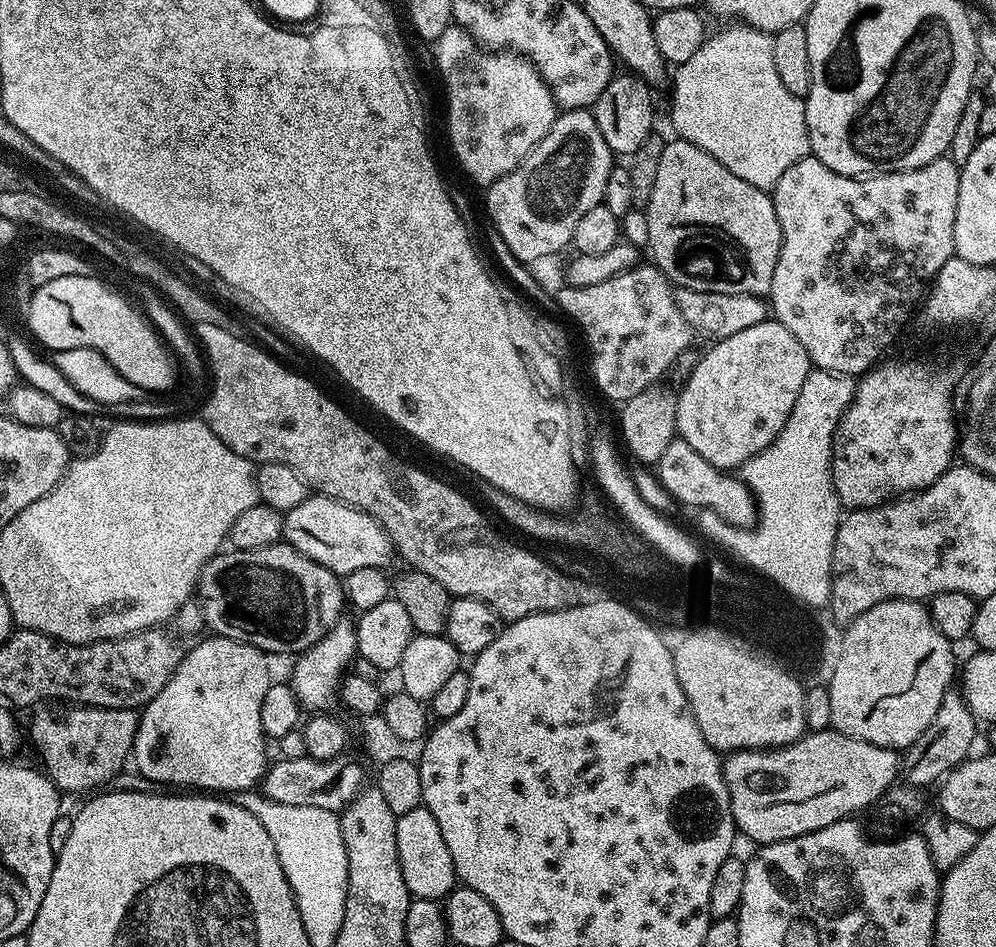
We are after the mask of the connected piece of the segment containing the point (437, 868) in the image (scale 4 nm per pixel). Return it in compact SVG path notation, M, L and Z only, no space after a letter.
M423 806L408 811L396 818L396 841L398 842L398 862L402 866L402 878L406 878L409 897L417 900L443 901L453 888L458 877L454 870L454 858L442 838L442 829L434 814Z

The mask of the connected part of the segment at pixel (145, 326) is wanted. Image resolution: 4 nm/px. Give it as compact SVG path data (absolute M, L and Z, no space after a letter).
M95 275L57 278L55 282L46 282L46 286L36 288L26 317L29 330L53 353L89 348L104 355L114 370L139 388L141 393L164 394L160 392L166 391L176 380L176 372L172 369L174 360L169 349L136 304L134 306L130 301L123 300L114 289L107 288L102 281L96 279Z

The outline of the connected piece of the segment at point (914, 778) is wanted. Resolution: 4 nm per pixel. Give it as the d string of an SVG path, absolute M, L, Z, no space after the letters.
M949 695L944 704L938 706L938 714L934 714L934 722L926 726L922 738L918 738L906 749L906 755L902 760L903 779L908 779L905 781L912 786L932 783L935 785L943 780L952 768L969 759L973 751L972 743L976 740L976 727L978 727L976 715L965 704L963 695Z

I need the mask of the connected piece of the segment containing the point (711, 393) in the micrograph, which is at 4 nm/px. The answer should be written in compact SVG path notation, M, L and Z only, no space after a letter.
M769 318L758 326L749 326L730 338L717 340L708 353L697 359L695 368L687 373L684 389L679 389L676 397L676 430L704 458L721 470L736 470L750 458L754 458L786 426L790 410L794 410L794 398L802 390L810 371L810 361L806 350L782 326L779 320Z

